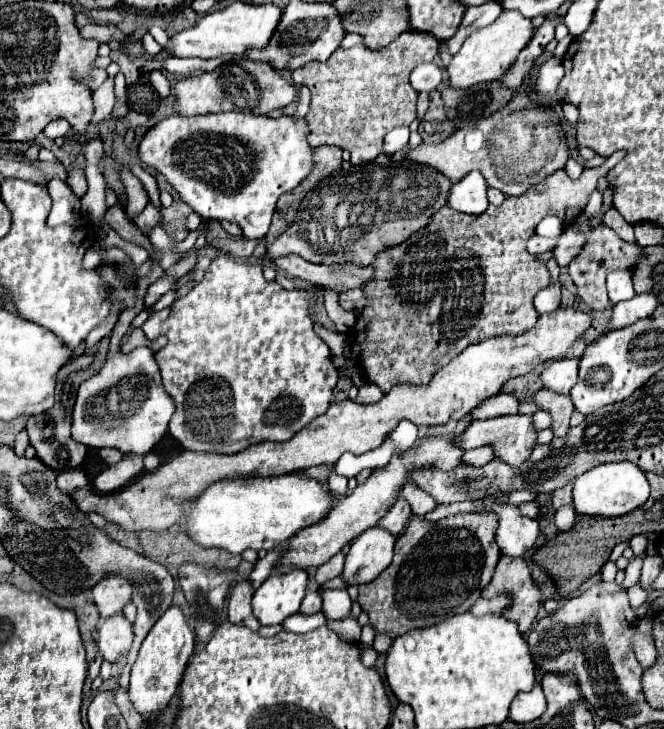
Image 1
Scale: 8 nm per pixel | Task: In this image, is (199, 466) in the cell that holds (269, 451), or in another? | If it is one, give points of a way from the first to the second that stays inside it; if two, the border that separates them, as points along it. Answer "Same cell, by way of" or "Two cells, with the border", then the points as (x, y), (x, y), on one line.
Same cell, by way of (235, 461)

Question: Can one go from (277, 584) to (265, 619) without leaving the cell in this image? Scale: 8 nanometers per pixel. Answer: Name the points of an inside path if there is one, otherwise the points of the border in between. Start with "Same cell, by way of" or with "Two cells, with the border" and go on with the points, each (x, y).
Same cell, by way of (271, 602)

